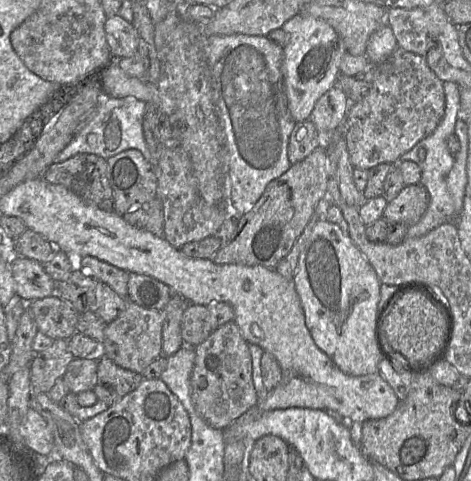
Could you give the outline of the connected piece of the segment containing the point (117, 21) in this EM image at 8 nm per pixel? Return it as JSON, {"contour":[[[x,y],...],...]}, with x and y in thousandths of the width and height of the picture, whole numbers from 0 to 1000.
{"contour":[[[257,33],[225,35],[225,83],[240,119],[278,119],[293,106],[293,75],[282,48]]]}

